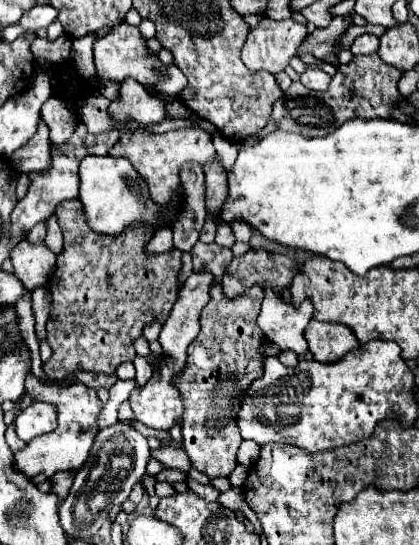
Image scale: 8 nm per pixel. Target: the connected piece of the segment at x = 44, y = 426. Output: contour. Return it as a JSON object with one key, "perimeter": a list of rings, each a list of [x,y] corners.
{"perimeter":[[[36,401],[16,417],[16,433],[22,441],[32,441],[44,433],[54,431],[56,407],[52,403]]]}

